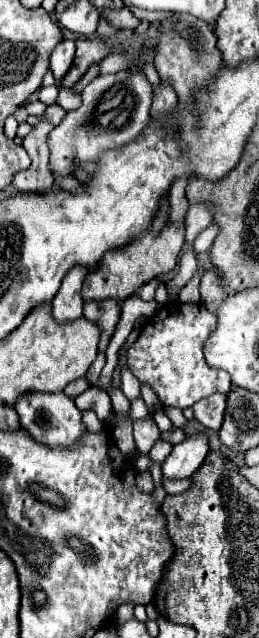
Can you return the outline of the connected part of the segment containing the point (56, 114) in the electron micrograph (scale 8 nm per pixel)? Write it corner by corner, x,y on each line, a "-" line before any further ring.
49,105
47,109
45,109
45,119
49,121
49,123
53,123
53,125
59,125
61,123
61,119
63,119
63,115
65,115
65,109
61,107
61,105

